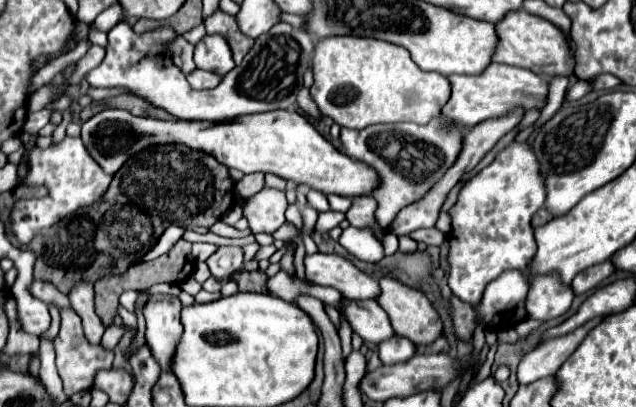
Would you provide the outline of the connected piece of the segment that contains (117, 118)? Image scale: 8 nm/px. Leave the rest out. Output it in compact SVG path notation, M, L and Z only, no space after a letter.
M103 109L101 113L93 115L89 121L81 125L81 141L89 155L101 165L101 169L107 175L115 175L119 167L129 159L129 155L135 155L147 147L153 145L187 145L195 151L207 151L219 163L225 167L235 167L241 173L273 173L279 175L287 181L293 183L305 183L311 189L319 189L321 193L337 193L337 195L347 195L347 197L357 197L371 193L377 185L379 179L375 179L375 171L367 167L361 161L355 161L347 157L345 153L339 153L325 137L321 137L315 127L299 113L295 111L267 111L267 113L255 113L255 115L243 115L233 121L223 121L223 123L207 123L207 121L163 121L163 119L153 119L153 117L135 117L125 109Z

